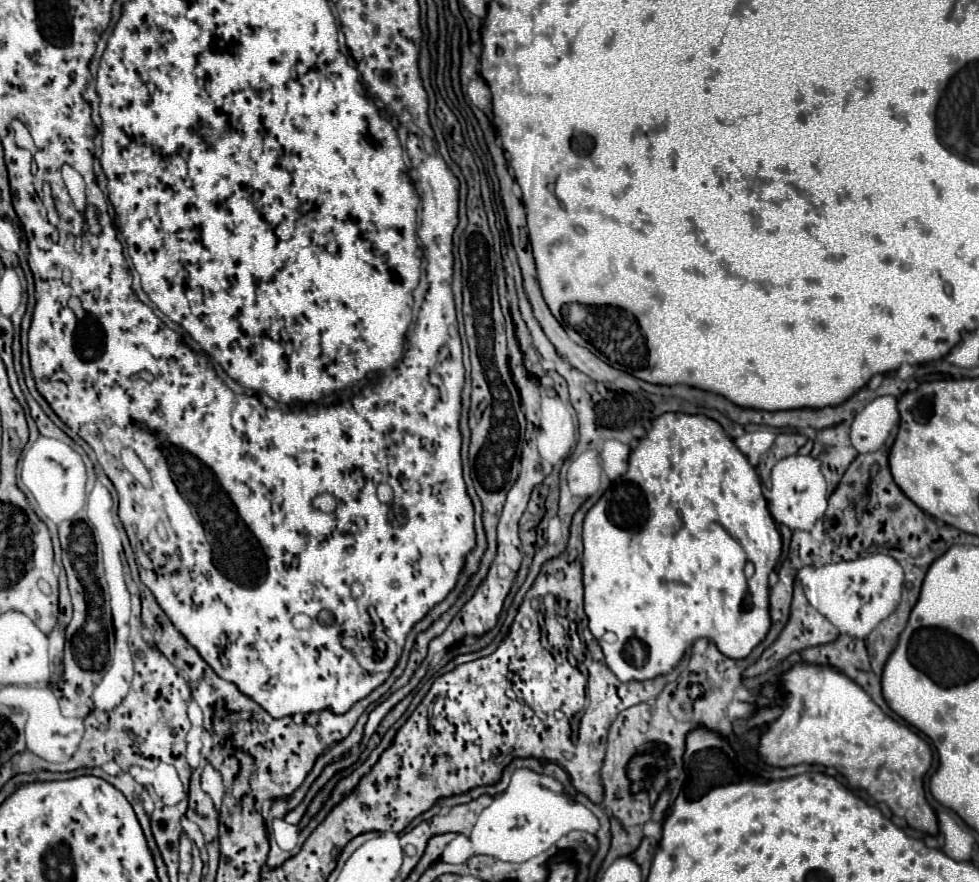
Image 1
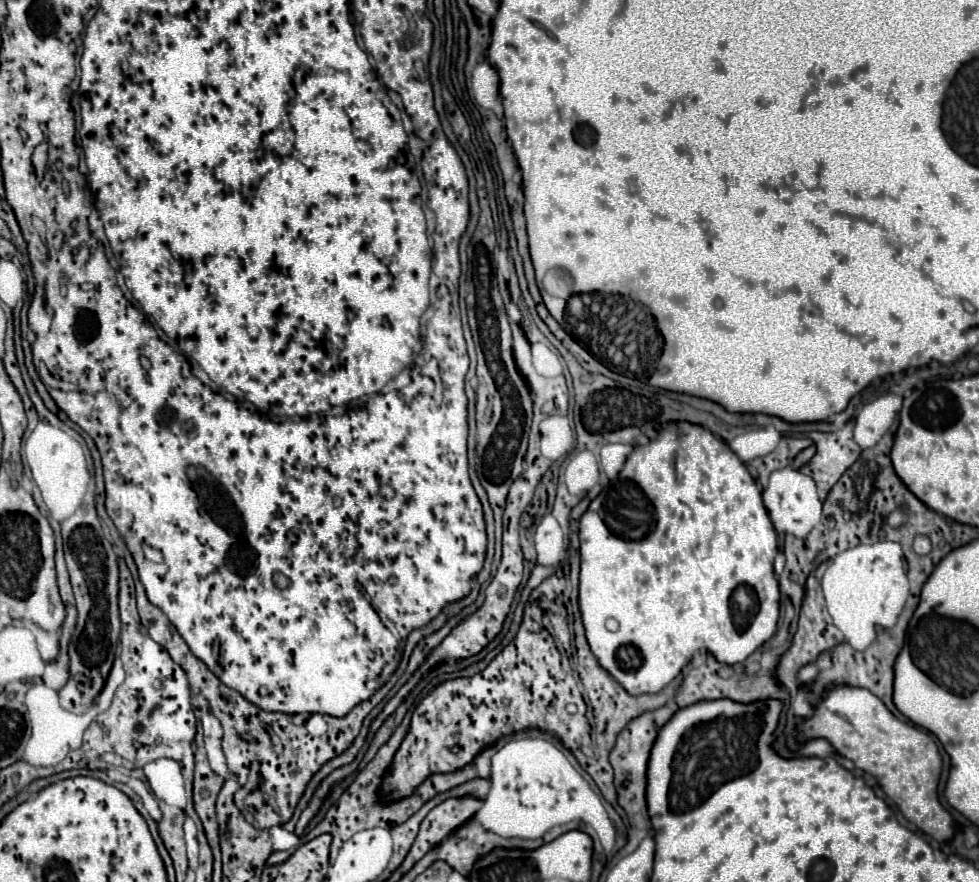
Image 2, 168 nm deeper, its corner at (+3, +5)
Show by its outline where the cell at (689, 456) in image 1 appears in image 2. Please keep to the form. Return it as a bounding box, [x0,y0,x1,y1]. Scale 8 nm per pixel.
[578,422,780,694]

